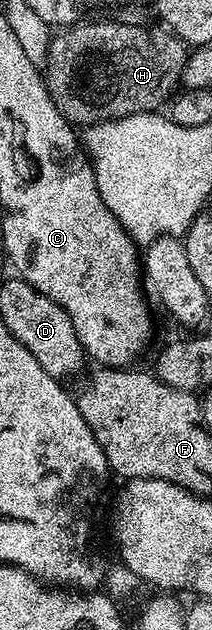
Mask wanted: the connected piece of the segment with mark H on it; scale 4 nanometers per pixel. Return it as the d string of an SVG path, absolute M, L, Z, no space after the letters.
M92 20L89 24L77 22L57 31L48 47L48 93L62 115L77 125L100 124L135 112L157 111L161 107L159 104L177 91L184 75L184 63L188 61L190 52L178 37L159 27L148 28L144 24L126 24L116 20Z

